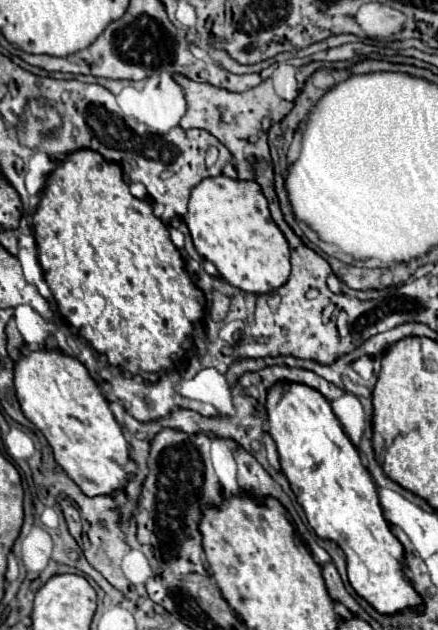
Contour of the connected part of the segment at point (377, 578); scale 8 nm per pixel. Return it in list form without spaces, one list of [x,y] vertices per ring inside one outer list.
[[[277,381],[267,389],[265,407],[267,407],[269,435],[277,445],[281,471],[287,477],[299,505],[303,507],[311,529],[321,539],[331,539],[345,551],[351,587],[361,597],[365,597],[379,613],[395,613],[397,609],[405,609],[405,605],[417,605],[421,597],[413,593],[413,585],[409,585],[409,581],[405,581],[405,575],[401,573],[401,553],[403,553],[401,543],[391,533],[389,523],[383,517],[383,509],[377,499],[375,483],[369,477],[367,469],[361,465],[359,453],[345,435],[345,431],[341,429],[341,423],[337,421],[329,401],[309,385]]]

